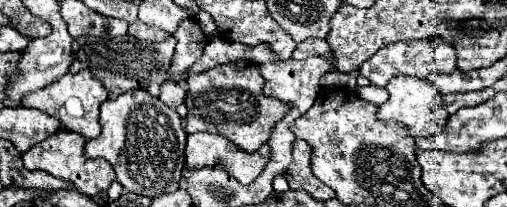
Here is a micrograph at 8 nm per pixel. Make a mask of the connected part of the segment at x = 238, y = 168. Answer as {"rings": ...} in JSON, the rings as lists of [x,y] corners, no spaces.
{"rings":[[[212,132],[188,134],[184,170],[194,170],[194,168],[220,168],[220,170],[228,172],[232,178],[236,178],[240,184],[252,184],[256,180],[256,176],[262,172],[262,168],[264,168],[266,162],[268,162],[268,146],[266,144],[260,146],[256,152],[248,154],[248,152],[236,148],[224,136],[216,136]]]}

